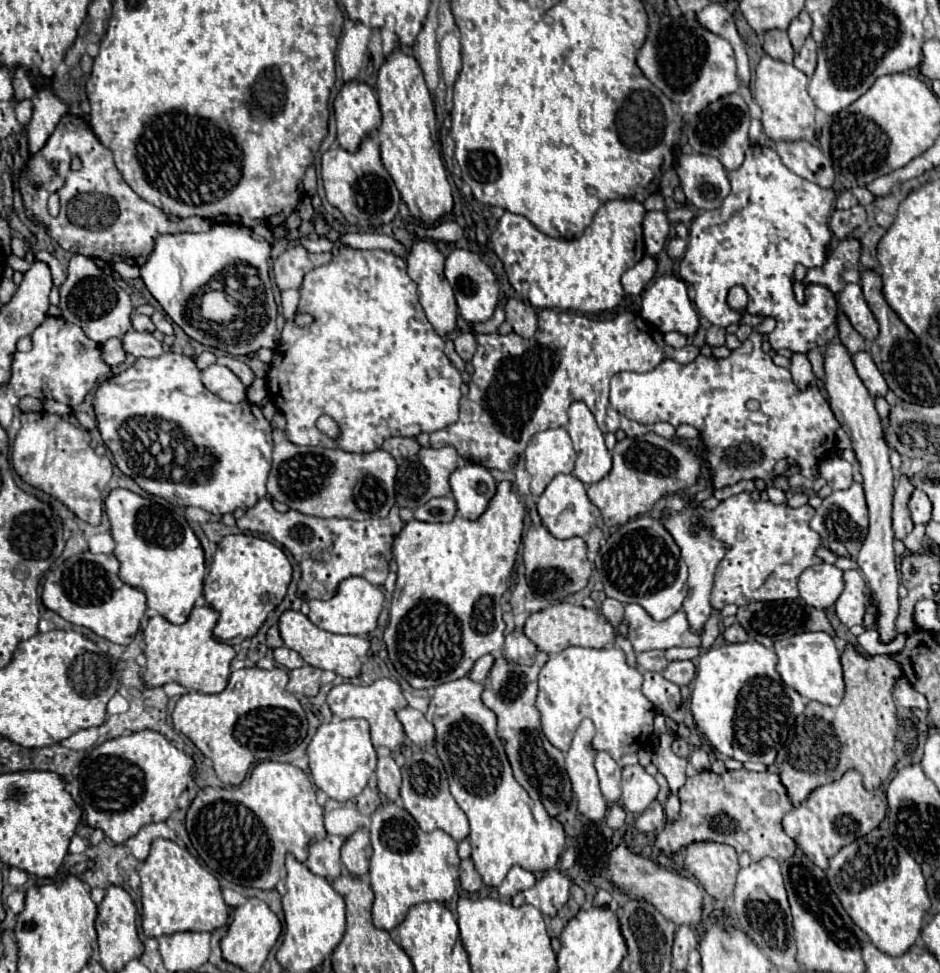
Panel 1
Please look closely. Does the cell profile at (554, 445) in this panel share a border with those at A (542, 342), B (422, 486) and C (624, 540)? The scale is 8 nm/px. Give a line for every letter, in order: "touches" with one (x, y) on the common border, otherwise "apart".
A: touches (537, 433)
B: apart
C: apart

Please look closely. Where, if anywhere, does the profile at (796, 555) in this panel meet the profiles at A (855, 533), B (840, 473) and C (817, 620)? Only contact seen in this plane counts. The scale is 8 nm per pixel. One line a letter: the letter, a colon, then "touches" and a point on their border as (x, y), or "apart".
A: touches (814, 529)
B: apart
C: touches (748, 603)

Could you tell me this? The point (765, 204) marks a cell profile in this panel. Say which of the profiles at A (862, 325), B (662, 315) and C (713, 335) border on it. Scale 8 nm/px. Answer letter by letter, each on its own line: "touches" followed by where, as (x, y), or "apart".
A: touches (836, 302)
B: touches (697, 311)
C: touches (719, 326)

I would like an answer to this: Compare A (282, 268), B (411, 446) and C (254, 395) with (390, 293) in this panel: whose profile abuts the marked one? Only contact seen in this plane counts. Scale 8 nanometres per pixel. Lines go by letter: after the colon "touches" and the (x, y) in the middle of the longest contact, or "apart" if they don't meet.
A: touches (308, 272)
B: touches (398, 435)
C: touches (267, 386)

